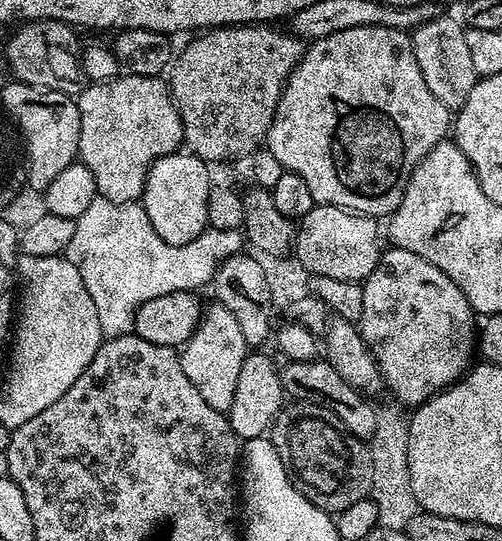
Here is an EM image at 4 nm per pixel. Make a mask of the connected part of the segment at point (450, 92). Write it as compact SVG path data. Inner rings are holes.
M446 17L430 19L410 32L413 53L417 53L417 65L421 65L421 77L425 77L425 85L429 85L433 97L437 97L441 105L452 109L465 105L477 81L472 57L468 47L465 46L464 24L456 19L446 19Z

